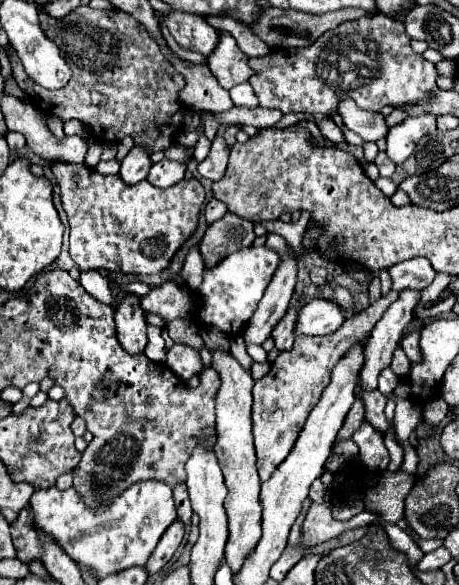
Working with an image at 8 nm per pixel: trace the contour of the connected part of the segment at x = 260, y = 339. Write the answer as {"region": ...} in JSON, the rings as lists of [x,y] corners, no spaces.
{"region":[[[268,233],[266,235],[266,247],[272,247],[280,253],[280,267],[276,269],[264,297],[260,299],[258,303],[258,309],[256,313],[252,315],[252,319],[248,321],[248,327],[244,329],[244,341],[246,343],[252,343],[252,345],[264,345],[264,341],[272,335],[274,327],[278,325],[278,321],[284,317],[284,313],[288,311],[288,305],[290,305],[290,299],[294,295],[294,287],[296,287],[296,279],[298,279],[298,259],[294,253],[290,253],[290,245],[286,243],[286,239],[282,239],[282,235],[276,235],[276,233]]]}

